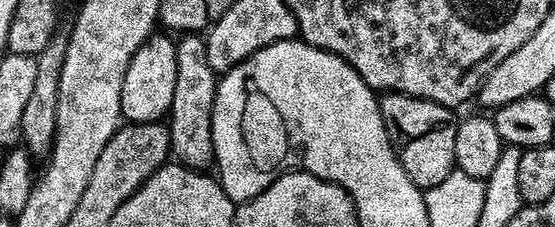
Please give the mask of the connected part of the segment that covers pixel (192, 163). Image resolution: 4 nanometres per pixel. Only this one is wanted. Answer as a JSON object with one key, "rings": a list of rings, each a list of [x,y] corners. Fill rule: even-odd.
{"rings":[[[198,34],[179,35],[176,40],[176,87],[168,113],[168,127],[173,159],[184,168],[206,170],[214,164],[212,106],[216,102],[219,79],[219,73],[208,66],[205,39]]]}

